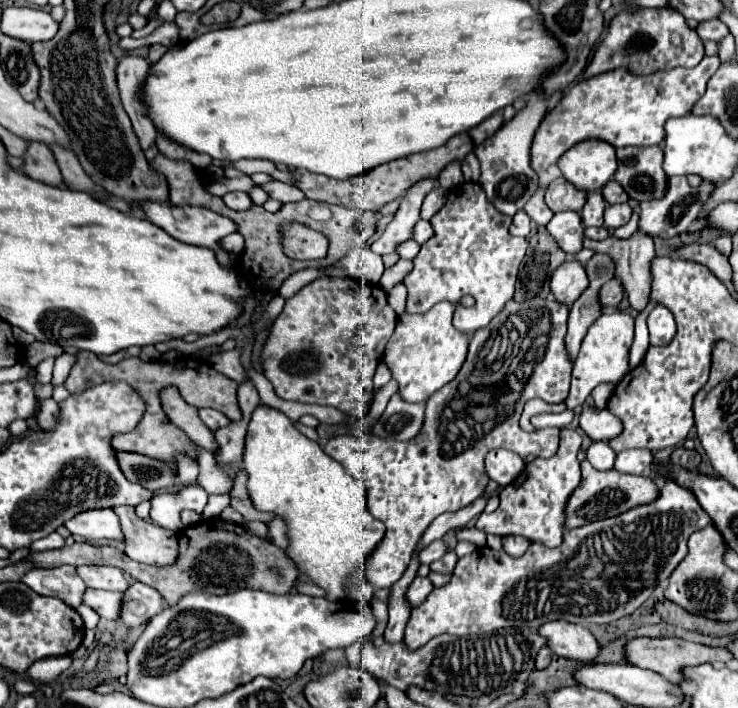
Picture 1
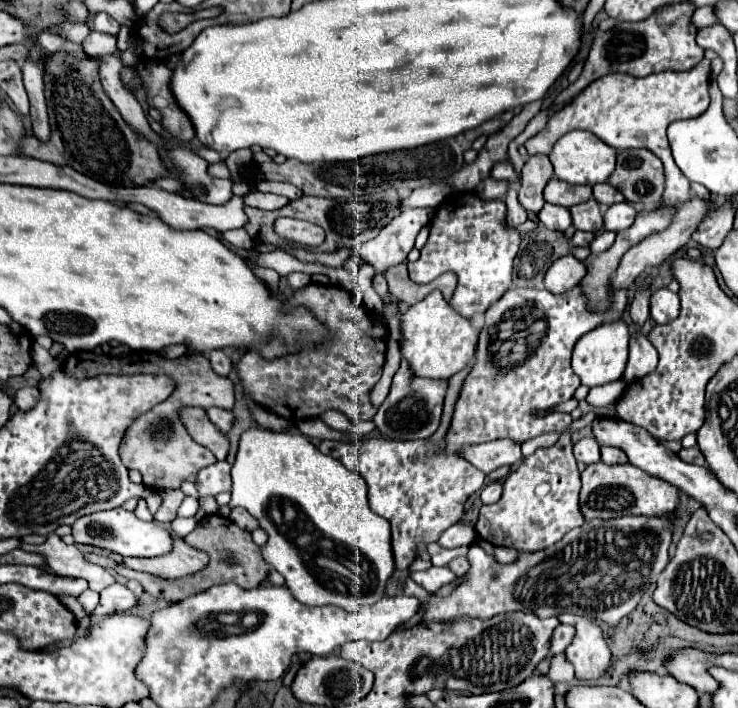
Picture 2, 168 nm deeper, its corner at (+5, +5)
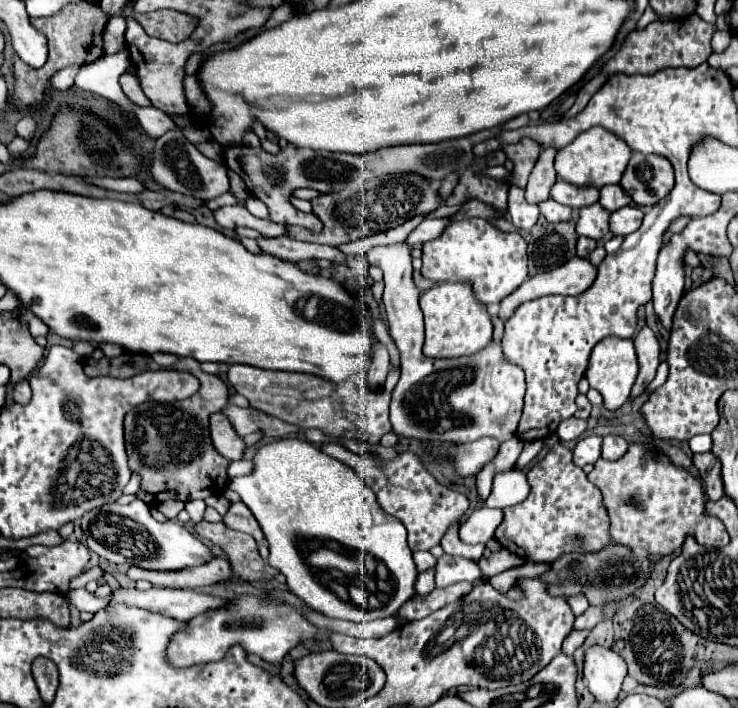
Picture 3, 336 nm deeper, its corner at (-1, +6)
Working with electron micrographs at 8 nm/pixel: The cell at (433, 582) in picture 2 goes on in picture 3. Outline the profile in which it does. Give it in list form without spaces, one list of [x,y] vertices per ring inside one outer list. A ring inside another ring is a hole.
[[[443,554],[437,560],[437,574],[435,574],[437,588],[445,588],[449,584],[457,584],[463,580],[475,582],[481,576],[483,576],[481,568],[475,560],[467,560],[463,556],[447,556],[447,554]]]

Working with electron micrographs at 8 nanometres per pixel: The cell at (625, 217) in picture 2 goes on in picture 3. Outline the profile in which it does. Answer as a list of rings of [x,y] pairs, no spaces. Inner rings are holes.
[[[635,206],[619,208],[609,218],[611,232],[615,236],[627,236],[641,226],[641,220],[643,220],[643,210],[641,208],[635,208]]]

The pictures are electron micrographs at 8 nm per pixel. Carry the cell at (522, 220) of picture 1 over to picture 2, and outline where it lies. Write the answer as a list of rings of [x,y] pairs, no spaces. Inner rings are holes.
[[[513,187],[507,191],[505,203],[507,203],[507,223],[511,227],[517,227],[517,225],[521,225],[521,223],[527,221],[527,211],[517,201],[517,191]]]

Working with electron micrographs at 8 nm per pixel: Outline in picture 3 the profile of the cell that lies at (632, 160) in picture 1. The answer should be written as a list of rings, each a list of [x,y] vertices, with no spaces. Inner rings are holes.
[[[633,152],[631,160],[629,160],[629,166],[621,178],[621,186],[623,190],[633,198],[635,204],[639,206],[653,206],[657,204],[661,198],[665,198],[671,188],[673,188],[675,180],[673,180],[673,166],[667,158],[663,156],[657,156],[657,154],[639,154],[639,152]]]

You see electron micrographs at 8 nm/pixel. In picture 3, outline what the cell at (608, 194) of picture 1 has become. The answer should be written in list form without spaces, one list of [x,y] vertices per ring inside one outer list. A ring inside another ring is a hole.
[[[615,184],[615,186],[603,186],[601,188],[599,204],[603,208],[607,208],[607,212],[615,212],[615,210],[631,204],[631,196],[627,196],[627,192],[623,192],[623,188],[619,184]]]

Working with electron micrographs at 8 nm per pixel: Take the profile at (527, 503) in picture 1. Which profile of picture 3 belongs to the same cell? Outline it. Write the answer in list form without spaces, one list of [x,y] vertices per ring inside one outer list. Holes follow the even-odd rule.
[[[553,434],[547,438],[549,454],[529,472],[531,494],[517,506],[505,508],[505,518],[495,532],[495,538],[511,552],[531,562],[555,562],[563,554],[599,552],[611,544],[609,516],[603,506],[599,488],[587,480],[587,474],[573,464],[573,454],[559,444]]]

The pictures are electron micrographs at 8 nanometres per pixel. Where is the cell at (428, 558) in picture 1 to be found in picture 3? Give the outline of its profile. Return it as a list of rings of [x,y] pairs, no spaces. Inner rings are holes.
[[[477,508],[465,524],[461,524],[459,536],[461,540],[465,540],[467,544],[487,544],[489,538],[493,538],[495,528],[503,522],[503,510],[499,508]]]

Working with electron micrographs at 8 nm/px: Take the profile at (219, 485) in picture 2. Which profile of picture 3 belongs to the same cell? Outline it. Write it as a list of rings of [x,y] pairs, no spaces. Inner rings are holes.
[[[237,460],[237,462],[229,464],[229,476],[231,478],[245,476],[245,474],[251,474],[251,472],[253,472],[253,460]]]

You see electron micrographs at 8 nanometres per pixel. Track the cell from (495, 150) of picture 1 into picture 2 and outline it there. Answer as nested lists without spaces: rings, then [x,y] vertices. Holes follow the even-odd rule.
[[[503,161],[501,165],[493,165],[491,177],[497,181],[507,181],[507,183],[519,183],[519,179],[521,179],[511,161]]]

